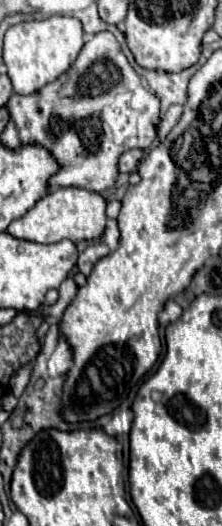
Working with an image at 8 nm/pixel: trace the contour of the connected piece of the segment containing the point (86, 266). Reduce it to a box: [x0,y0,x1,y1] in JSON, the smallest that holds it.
[77,241,109,275]

